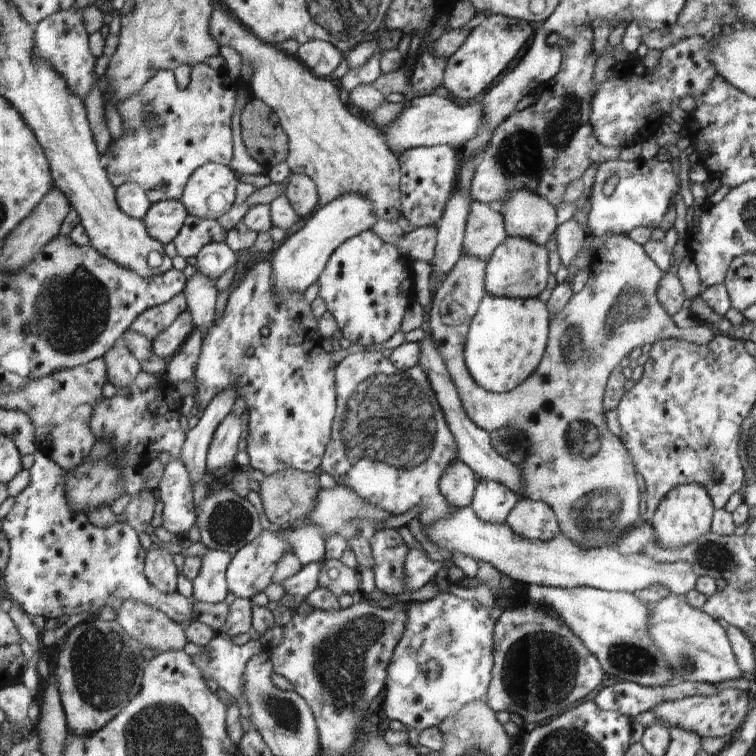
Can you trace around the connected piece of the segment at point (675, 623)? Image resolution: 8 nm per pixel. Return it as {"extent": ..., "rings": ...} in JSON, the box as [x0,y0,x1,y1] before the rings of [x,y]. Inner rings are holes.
{"extent":[647,594,744,685],"rings":[[[670,594],[650,608],[650,612],[647,632],[652,636],[665,664],[674,670],[675,676],[670,682],[696,681],[714,685],[726,680],[744,678],[727,631],[720,626],[716,618],[689,605],[685,595]]]}

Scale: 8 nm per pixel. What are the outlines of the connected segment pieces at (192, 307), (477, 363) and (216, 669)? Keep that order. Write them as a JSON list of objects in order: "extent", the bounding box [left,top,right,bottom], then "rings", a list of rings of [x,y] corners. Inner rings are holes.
[{"extent":[182,270,217,336],"rings":[[[198,270],[183,288],[182,294],[188,304],[187,311],[192,317],[194,327],[201,328],[203,336],[216,318],[214,306],[217,293],[215,282]]]},{"extent":[465,293,550,392],"rings":[[[484,293],[472,317],[465,348],[465,362],[472,378],[488,392],[514,390],[536,370],[544,356],[550,314],[539,297],[515,299]]]},{"extent":[192,632,263,718],"rings":[[[216,632],[216,636],[212,637],[212,640],[208,642],[205,653],[192,657],[205,677],[212,678],[220,688],[224,688],[230,696],[234,696],[234,700],[236,700],[240,714],[243,717],[249,718],[249,714],[251,713],[250,702],[246,698],[244,672],[246,672],[246,666],[251,660],[251,656],[258,654],[262,651],[262,648],[263,646],[259,640],[250,639],[246,644],[240,646],[232,643],[228,636]]]}]

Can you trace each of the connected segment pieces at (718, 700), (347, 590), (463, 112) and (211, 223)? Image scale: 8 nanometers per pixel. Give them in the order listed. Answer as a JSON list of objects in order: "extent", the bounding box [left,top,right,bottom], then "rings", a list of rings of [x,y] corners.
[{"extent":[653,688,749,738],"rings":[[[724,688],[707,697],[694,695],[684,697],[679,701],[660,703],[653,711],[657,717],[663,720],[664,724],[668,723],[694,731],[700,737],[714,736],[714,738],[718,738],[720,736],[722,738],[722,736],[730,736],[732,732],[740,728],[749,709],[747,691]]]},{"extent":[318,559,359,599],"rings":[[[326,559],[321,562],[318,587],[328,589],[337,599],[342,594],[359,597],[358,570],[348,568],[342,561]]]},{"extent":[384,93,486,154],"rings":[[[436,93],[414,97],[406,102],[401,115],[384,127],[387,144],[396,154],[434,145],[448,145],[460,151],[482,130],[484,112],[486,106],[482,101],[458,106],[458,102],[455,104],[452,98],[441,97]]]},{"extent":[173,215,226,259],"rings":[[[188,215],[173,242],[177,255],[186,259],[198,255],[208,243],[224,239],[226,233],[217,221]]]}]

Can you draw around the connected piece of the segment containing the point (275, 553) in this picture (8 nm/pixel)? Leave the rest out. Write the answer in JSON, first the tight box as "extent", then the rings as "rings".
{"extent":[227,528,292,600],"rings":[[[273,528],[262,529],[251,543],[240,548],[233,556],[230,566],[227,568],[228,588],[237,597],[248,600],[256,593],[262,592],[272,582],[272,574],[276,570],[278,561],[284,556],[286,548],[292,552],[291,545],[287,544],[282,533],[273,531]]]}

